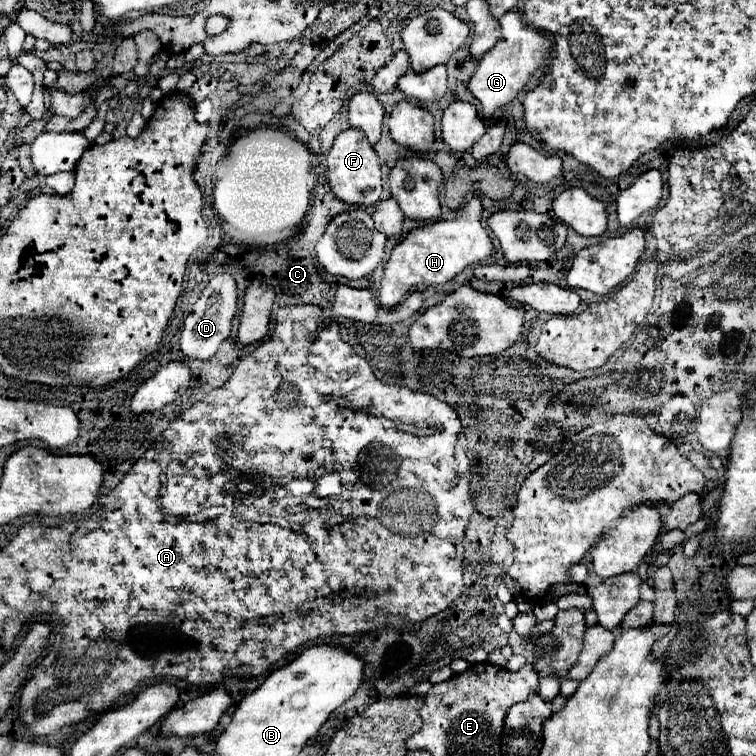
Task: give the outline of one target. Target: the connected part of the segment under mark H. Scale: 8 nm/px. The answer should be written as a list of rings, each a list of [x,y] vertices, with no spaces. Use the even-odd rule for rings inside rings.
[[[471,198],[467,202],[467,206],[459,210],[455,220],[433,222],[425,228],[411,230],[407,234],[407,238],[393,248],[393,252],[385,264],[385,272],[383,272],[383,280],[381,280],[381,288],[379,288],[381,306],[393,308],[405,298],[405,294],[411,288],[415,288],[419,284],[439,286],[439,284],[453,280],[463,268],[467,268],[471,264],[487,262],[489,256],[493,254],[493,244],[491,244],[487,230],[481,224],[481,212],[483,212],[481,200]]]

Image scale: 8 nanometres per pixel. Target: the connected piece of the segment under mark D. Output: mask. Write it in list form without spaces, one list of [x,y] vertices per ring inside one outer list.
[[[217,274],[211,278],[203,294],[193,306],[193,312],[185,318],[181,330],[181,352],[185,358],[193,360],[211,360],[219,346],[231,334],[231,320],[237,312],[237,286],[231,274]]]

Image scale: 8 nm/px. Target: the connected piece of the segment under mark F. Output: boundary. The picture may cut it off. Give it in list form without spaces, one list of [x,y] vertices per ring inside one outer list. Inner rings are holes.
[[[349,128],[343,130],[337,138],[335,144],[331,146],[327,154],[327,168],[329,168],[329,186],[335,198],[347,204],[357,204],[357,206],[375,206],[381,200],[381,162],[375,154],[375,150],[369,146],[367,138],[363,132]]]

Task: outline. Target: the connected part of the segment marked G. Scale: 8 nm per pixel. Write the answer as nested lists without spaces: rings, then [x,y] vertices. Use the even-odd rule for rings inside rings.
[[[517,10],[507,12],[501,20],[501,40],[477,62],[477,70],[469,80],[471,94],[481,102],[485,118],[493,118],[495,112],[503,106],[509,106],[521,90],[525,90],[533,72],[547,60],[551,54],[551,40],[533,26],[527,26]]]

